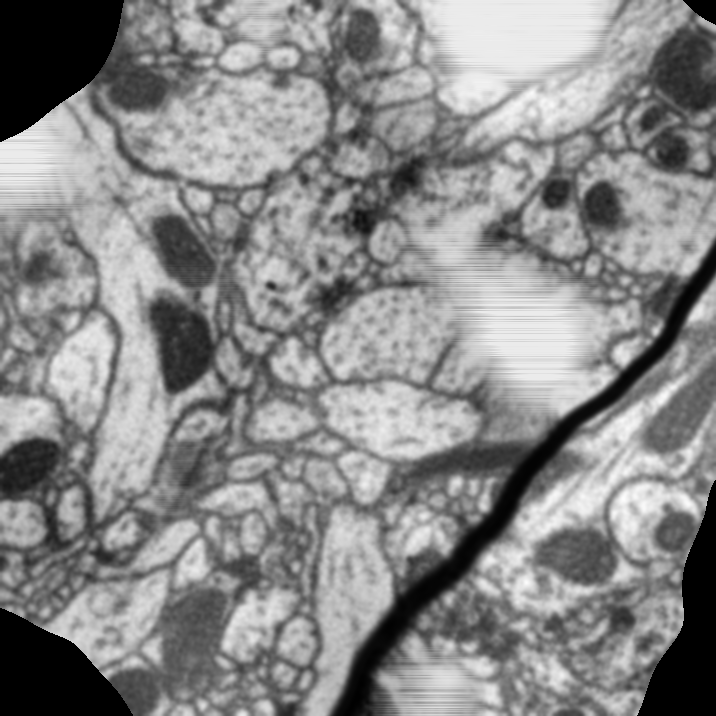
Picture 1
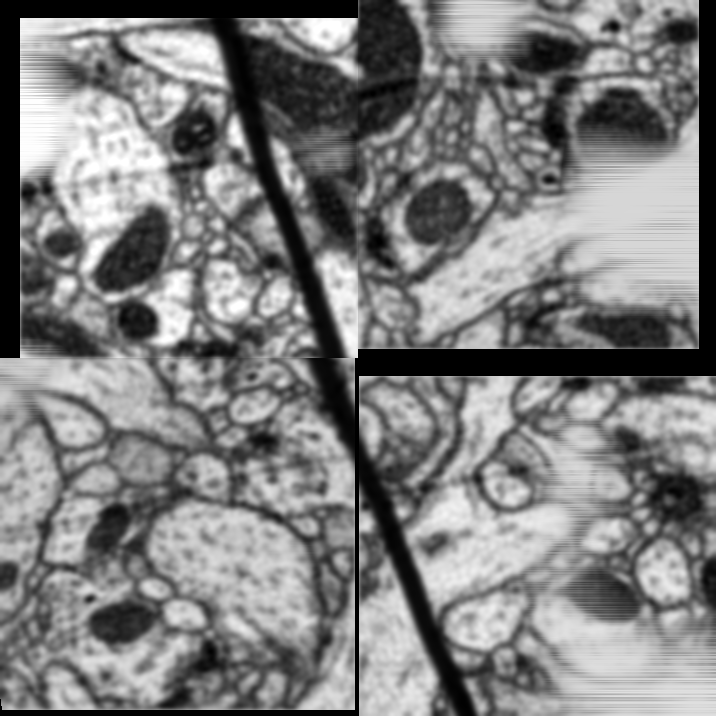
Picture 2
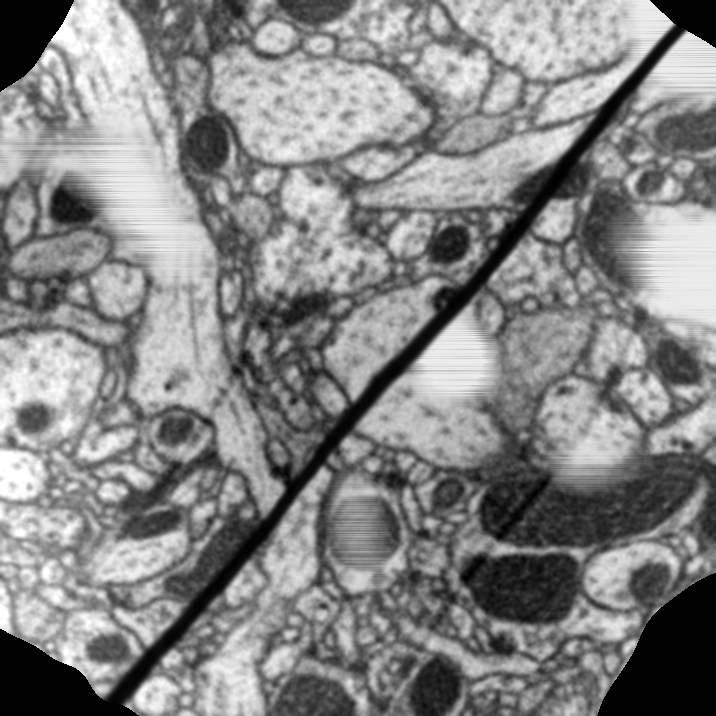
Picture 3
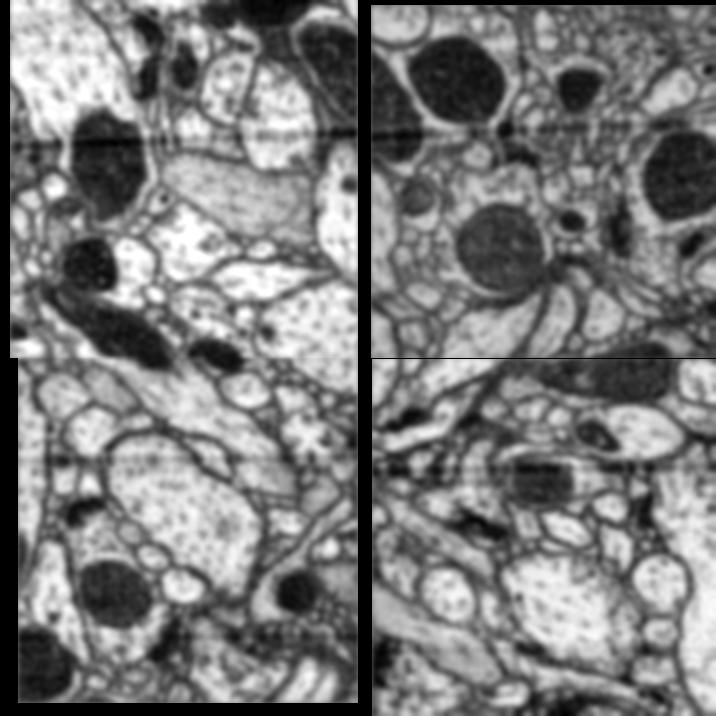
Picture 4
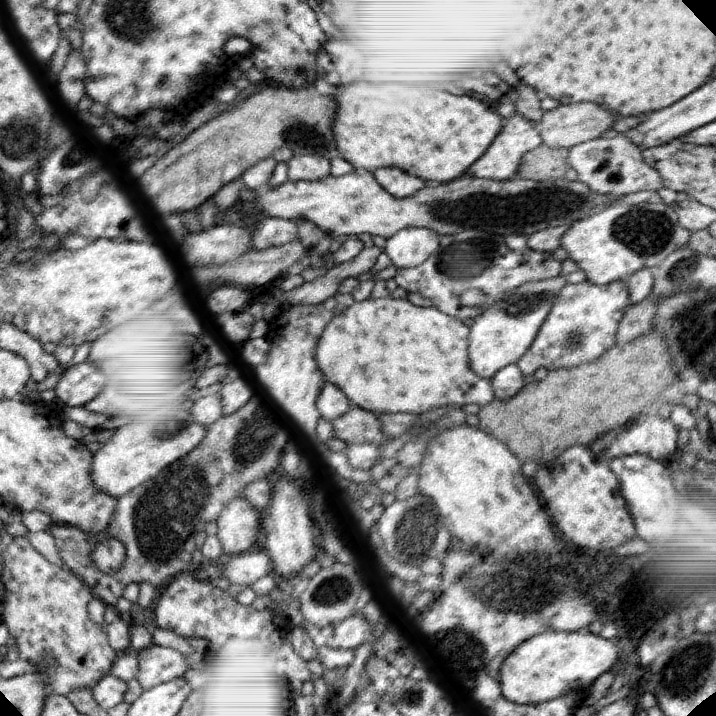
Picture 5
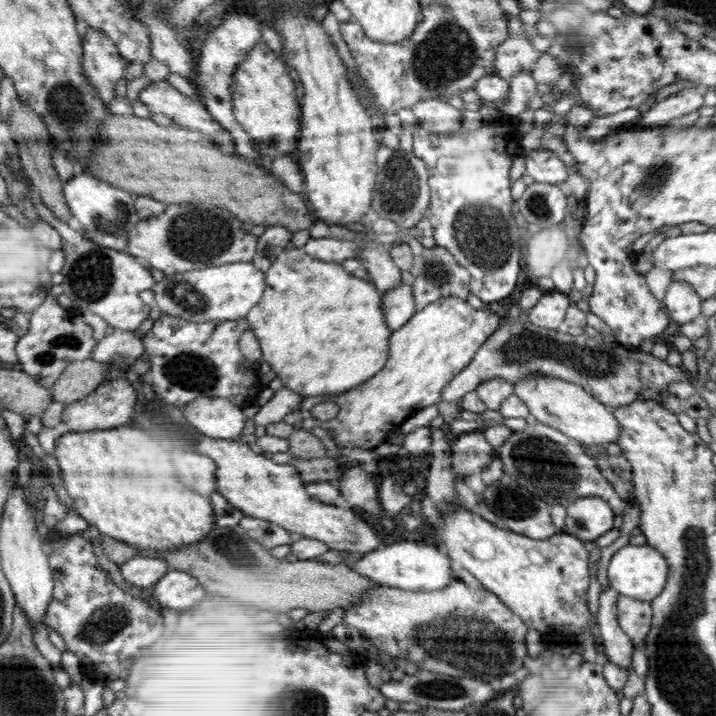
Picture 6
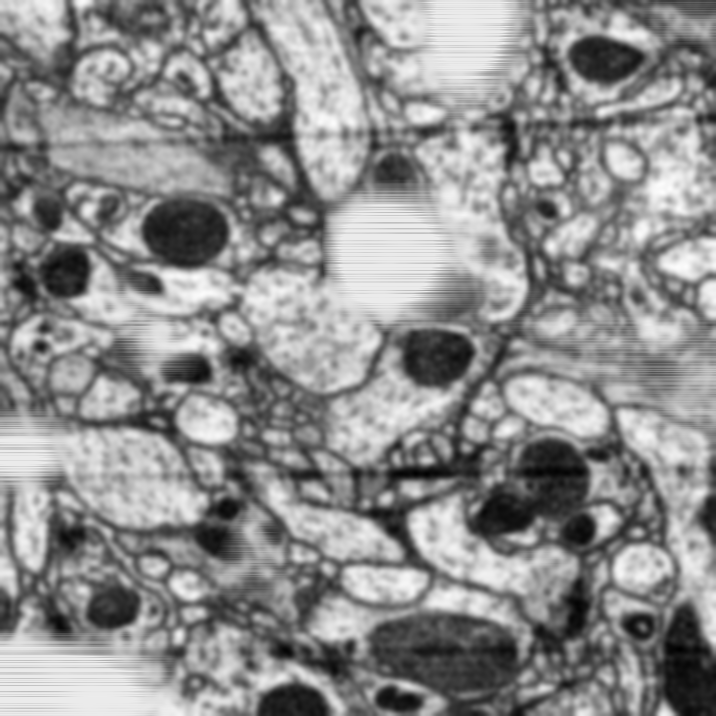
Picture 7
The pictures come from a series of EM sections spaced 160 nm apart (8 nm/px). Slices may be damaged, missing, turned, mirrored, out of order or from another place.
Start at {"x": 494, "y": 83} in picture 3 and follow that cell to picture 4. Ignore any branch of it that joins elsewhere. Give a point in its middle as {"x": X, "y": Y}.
{"x": 62, "y": 394}

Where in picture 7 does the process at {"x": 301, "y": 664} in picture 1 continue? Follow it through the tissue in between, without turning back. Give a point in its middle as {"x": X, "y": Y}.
{"x": 557, "y": 323}

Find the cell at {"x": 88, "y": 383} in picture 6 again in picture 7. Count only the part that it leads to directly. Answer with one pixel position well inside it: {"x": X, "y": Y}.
{"x": 72, "y": 376}

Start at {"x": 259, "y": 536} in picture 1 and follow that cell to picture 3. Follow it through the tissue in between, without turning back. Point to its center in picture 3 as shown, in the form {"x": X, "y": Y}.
{"x": 233, "y": 495}

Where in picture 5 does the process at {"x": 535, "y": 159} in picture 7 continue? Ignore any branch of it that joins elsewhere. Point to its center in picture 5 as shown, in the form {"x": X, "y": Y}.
{"x": 349, "y": 633}

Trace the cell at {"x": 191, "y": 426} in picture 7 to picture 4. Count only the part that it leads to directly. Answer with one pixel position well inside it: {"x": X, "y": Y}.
{"x": 247, "y": 391}

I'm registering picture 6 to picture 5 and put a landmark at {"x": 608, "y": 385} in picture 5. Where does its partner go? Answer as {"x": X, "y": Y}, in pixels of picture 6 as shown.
{"x": 198, "y": 184}

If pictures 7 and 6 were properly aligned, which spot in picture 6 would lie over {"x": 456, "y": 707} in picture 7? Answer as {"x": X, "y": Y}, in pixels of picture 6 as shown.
{"x": 469, "y": 698}

